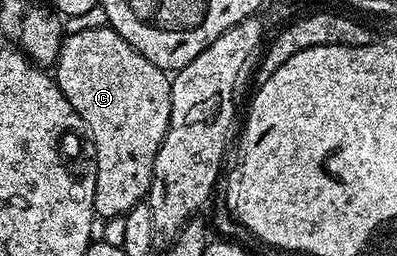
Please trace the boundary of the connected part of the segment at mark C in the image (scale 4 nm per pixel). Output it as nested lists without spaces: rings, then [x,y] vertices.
[[[113,27],[86,29],[84,32],[67,34],[62,40],[56,66],[52,74],[59,89],[68,97],[72,109],[84,121],[86,133],[94,142],[96,165],[96,189],[94,190],[94,213],[103,220],[126,212],[145,200],[152,181],[152,169],[156,153],[166,136],[170,120],[171,76],[152,61],[148,61],[135,47],[128,45]]]

